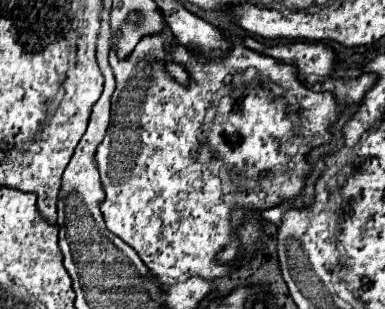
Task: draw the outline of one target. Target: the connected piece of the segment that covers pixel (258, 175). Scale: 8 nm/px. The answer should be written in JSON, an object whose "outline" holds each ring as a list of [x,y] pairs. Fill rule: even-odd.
{"outline":[[[164,28],[164,34],[160,34],[160,36],[146,36],[146,38],[142,38],[142,40],[138,42],[138,46],[134,48],[134,52],[132,52],[126,60],[118,60],[118,58],[110,56],[110,68],[112,68],[114,78],[116,78],[116,88],[114,88],[114,94],[112,94],[112,116],[110,116],[110,126],[108,126],[108,132],[106,132],[104,140],[100,142],[100,146],[98,146],[98,150],[96,150],[96,162],[98,162],[100,176],[102,176],[102,186],[104,186],[104,192],[106,192],[106,200],[100,204],[100,210],[102,210],[102,216],[104,216],[104,222],[106,222],[108,230],[110,230],[112,234],[116,234],[118,238],[122,238],[128,246],[132,246],[132,248],[136,250],[136,254],[142,258],[142,262],[146,264],[148,272],[150,272],[158,282],[162,282],[162,284],[186,282],[190,276],[196,276],[196,274],[198,274],[198,276],[204,276],[206,280],[214,280],[214,278],[220,278],[220,276],[228,274],[228,272],[232,270],[232,266],[228,266],[228,264],[226,264],[226,266],[218,266],[218,262],[214,262],[214,260],[216,260],[218,250],[222,250],[222,248],[224,248],[230,240],[234,240],[234,238],[238,238],[238,240],[242,242],[242,246],[244,246],[244,258],[242,258],[242,262],[250,260],[250,256],[254,256],[254,252],[256,252],[256,250],[260,248],[260,244],[262,244],[262,230],[260,230],[258,212],[260,212],[260,210],[266,210],[266,208],[272,208],[272,206],[278,206],[284,198],[294,198],[294,196],[298,196],[298,194],[302,192],[304,178],[306,178],[306,174],[310,172],[310,166],[308,166],[308,162],[304,160],[304,154],[310,152],[312,148],[316,148],[316,146],[320,146],[320,144],[324,144],[324,142],[330,140],[328,126],[334,124],[336,118],[338,118],[338,104],[336,104],[336,100],[334,100],[334,96],[332,96],[330,92],[320,92],[320,94],[316,94],[316,92],[308,90],[308,88],[302,86],[300,80],[296,78],[296,68],[294,68],[294,66],[290,66],[290,64],[278,64],[274,58],[268,58],[268,56],[264,56],[264,54],[258,54],[258,52],[254,52],[254,50],[248,50],[248,48],[242,44],[242,38],[234,38],[234,36],[228,36],[228,38],[230,38],[230,42],[232,42],[232,50],[228,52],[228,56],[226,56],[224,60],[214,60],[214,62],[210,62],[210,64],[200,62],[200,58],[196,58],[196,56],[194,56],[192,52],[188,52],[186,48],[172,46],[172,32],[170,32],[168,28]],[[166,42],[168,42],[170,52],[172,52],[172,56],[176,58],[176,62],[182,64],[182,66],[188,70],[188,74],[190,74],[190,86],[188,86],[188,88],[176,84],[176,82],[170,78],[170,74],[166,72],[166,66],[164,66],[164,54],[166,54],[166,52],[164,52],[164,48],[162,48]],[[248,68],[256,68],[256,76],[254,76],[254,78],[256,78],[260,84],[280,86],[280,88],[282,88],[282,96],[284,96],[284,98],[290,98],[290,104],[296,106],[298,116],[296,116],[296,112],[294,112],[292,106],[278,106],[280,102],[270,102],[270,104],[268,104],[268,100],[266,100],[266,98],[268,98],[268,90],[266,90],[264,86],[260,86],[258,82],[252,82],[256,88],[248,88],[248,90],[246,90],[246,96],[224,96],[224,98],[220,98],[218,114],[216,114],[216,120],[214,120],[214,124],[212,124],[212,130],[210,130],[208,136],[202,134],[204,116],[206,116],[208,106],[210,106],[212,100],[216,98],[216,92],[218,92],[222,86],[230,84],[230,82],[234,80],[234,76],[244,74]],[[234,208],[246,208],[246,220],[244,220],[244,224],[242,224],[240,230],[232,230],[232,224],[230,224],[230,212],[232,212]]]}

